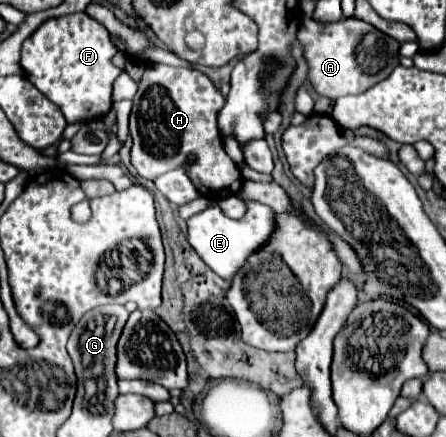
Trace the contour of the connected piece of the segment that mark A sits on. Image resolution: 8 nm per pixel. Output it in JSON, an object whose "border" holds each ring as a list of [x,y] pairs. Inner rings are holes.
{"border":[[[305,18],[297,38],[305,48],[305,58],[309,62],[309,80],[313,90],[319,96],[325,96],[331,100],[369,90],[377,82],[385,80],[399,64],[401,42],[397,42],[395,38],[389,38],[387,34],[379,32],[371,24],[357,18],[347,18],[341,22],[333,22],[329,26],[315,22],[311,18]]]}

